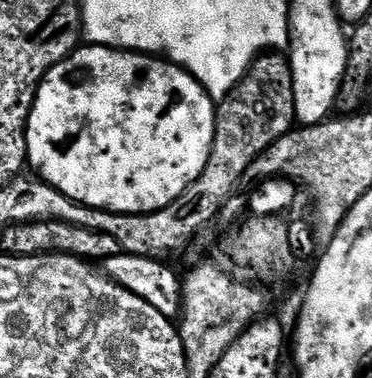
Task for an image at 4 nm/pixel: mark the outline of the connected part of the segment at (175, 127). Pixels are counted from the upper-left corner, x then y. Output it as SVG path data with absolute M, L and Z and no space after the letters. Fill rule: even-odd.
M83 46L70 55L69 58L56 64L48 72L46 78L37 84L33 92L34 104L29 104L28 114L24 119L24 147L26 143L26 159L35 171L37 178L49 187L53 187L59 194L71 202L84 207L92 207L96 211L108 211L111 215L149 215L167 207L204 169L210 156L210 140L212 131L209 126L202 124L198 111L190 103L185 103L178 96L174 83L157 67L157 62L143 61L137 54L128 51L114 50L108 47Z

